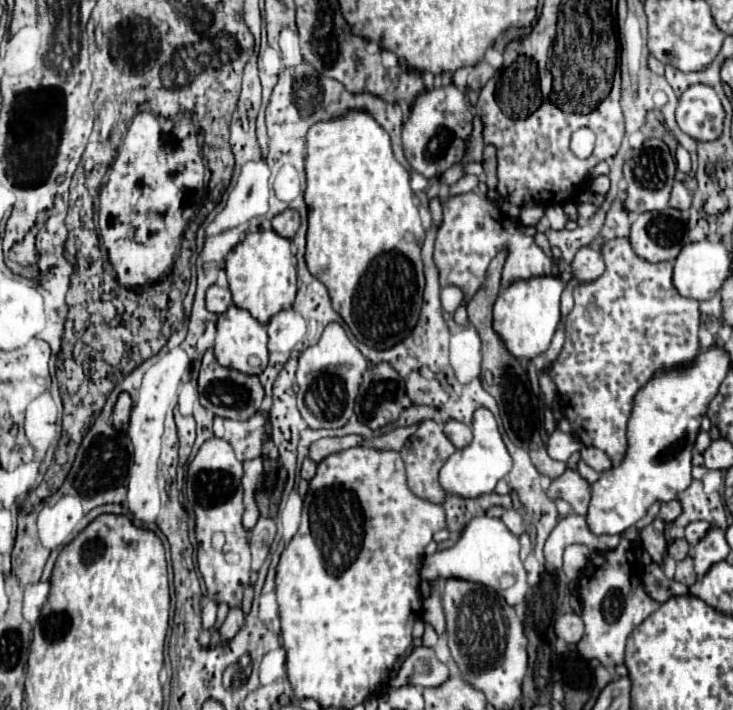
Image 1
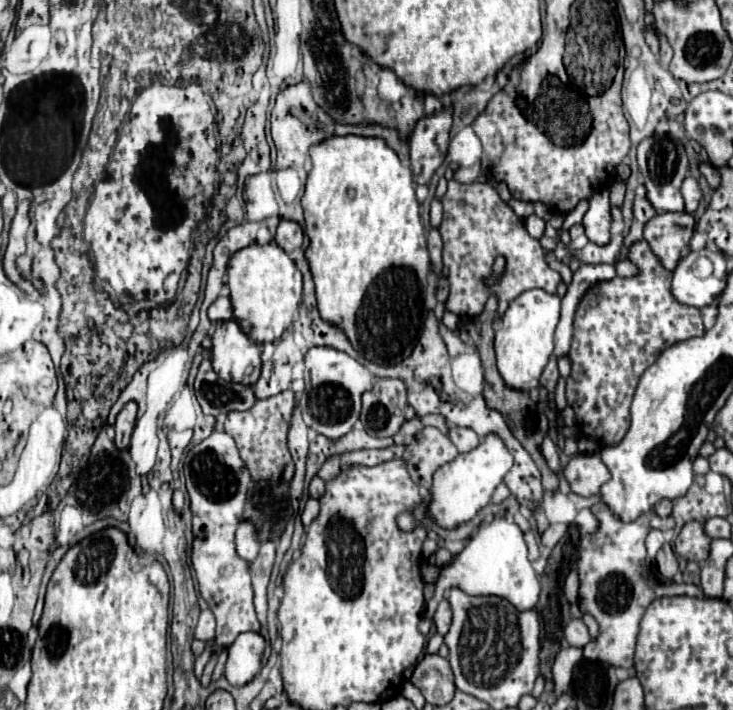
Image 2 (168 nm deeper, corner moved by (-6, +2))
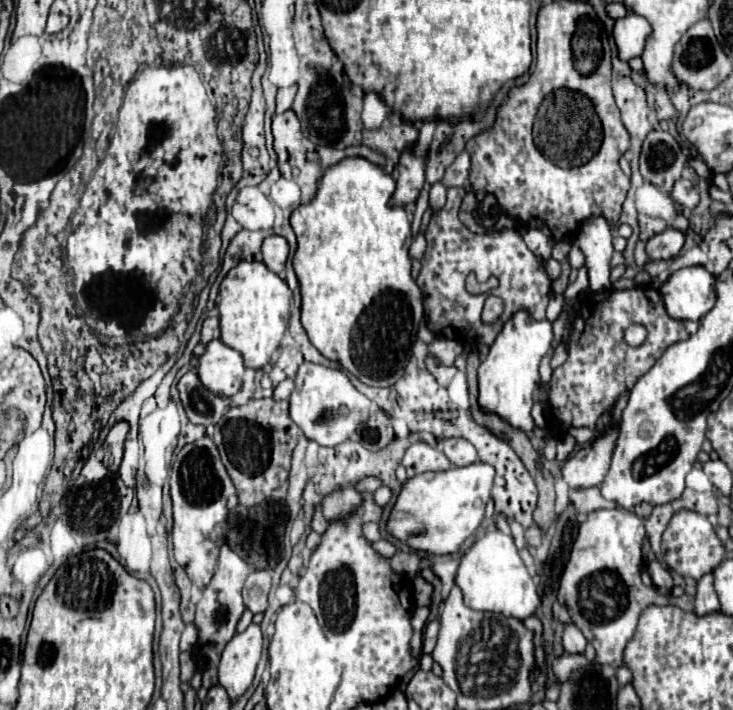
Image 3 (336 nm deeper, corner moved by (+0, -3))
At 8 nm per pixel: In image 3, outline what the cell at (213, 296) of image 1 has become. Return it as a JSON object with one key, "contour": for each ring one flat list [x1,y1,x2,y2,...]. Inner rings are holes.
{"contour":[[207,316,203,322,203,328,201,328,201,342,207,344,213,338,219,338,219,318]]}

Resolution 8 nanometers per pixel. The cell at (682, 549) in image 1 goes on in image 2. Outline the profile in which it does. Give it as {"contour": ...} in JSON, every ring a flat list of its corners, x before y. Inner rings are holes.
{"contour":[[691,521,685,523,685,527,681,529,675,541,675,553,687,561,703,563,709,555,709,545,711,545,711,537,705,533,705,523]]}

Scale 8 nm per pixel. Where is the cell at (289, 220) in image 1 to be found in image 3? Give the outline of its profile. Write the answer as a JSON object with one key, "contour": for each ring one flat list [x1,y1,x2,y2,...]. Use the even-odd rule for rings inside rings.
{"contour":[[269,236,263,242,263,262,277,274,283,276,285,272,285,262,289,256,289,244,283,236]]}

